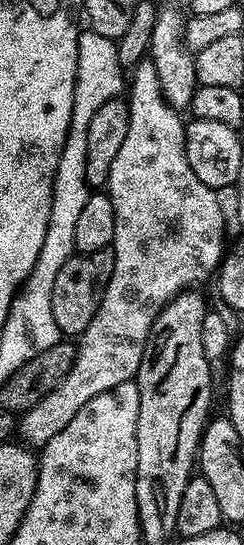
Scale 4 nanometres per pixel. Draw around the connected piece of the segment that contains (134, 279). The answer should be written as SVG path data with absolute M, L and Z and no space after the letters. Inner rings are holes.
M141 60L133 68L132 76L134 82L130 85L130 97L128 96L128 135L116 155L116 160L112 162L108 182L112 211L116 211L112 279L108 279L108 287L100 299L96 315L92 315L92 323L88 323L77 342L72 371L68 371L62 382L51 393L44 395L40 403L21 414L17 422L17 436L22 436L23 438L19 438L30 447L41 447L48 443L48 439L52 439L52 435L60 435L60 431L64 431L64 427L72 423L72 415L76 415L76 411L80 411L80 407L84 407L88 399L96 399L96 395L137 378L146 345L150 342L150 329L154 326L158 312L176 294L198 287L201 281L206 281L209 277L211 280L221 266L224 250L228 245L226 213L218 202L219 194L200 183L192 167L188 167L184 117L179 110L173 109L166 102L153 60Z

